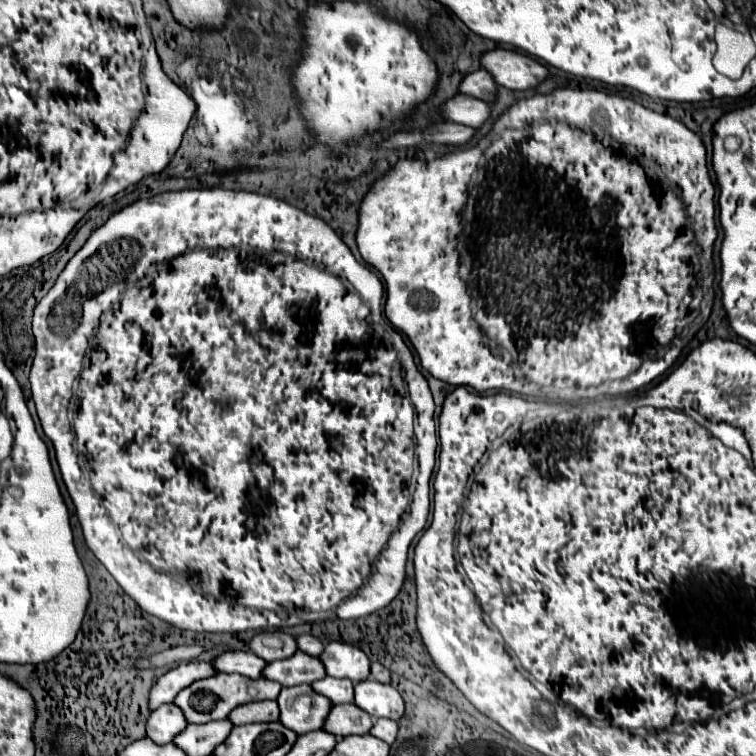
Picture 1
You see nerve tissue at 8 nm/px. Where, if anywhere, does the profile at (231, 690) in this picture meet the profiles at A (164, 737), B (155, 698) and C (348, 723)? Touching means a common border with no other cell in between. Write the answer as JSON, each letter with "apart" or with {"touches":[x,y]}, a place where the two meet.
{"A":{"touches":[183,711]},"B":{"touches":[193,682]},"C":"apart"}

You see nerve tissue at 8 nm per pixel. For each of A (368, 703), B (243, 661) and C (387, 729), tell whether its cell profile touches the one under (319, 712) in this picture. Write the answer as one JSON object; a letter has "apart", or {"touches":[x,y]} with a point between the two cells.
{"A":"apart","B":"apart","C":"apart"}

